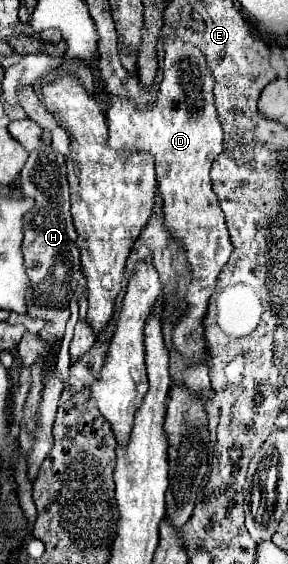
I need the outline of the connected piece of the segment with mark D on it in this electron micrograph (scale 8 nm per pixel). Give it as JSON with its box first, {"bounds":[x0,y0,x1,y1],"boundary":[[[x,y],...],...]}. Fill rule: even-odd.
{"bounds":[106,36,232,362],"boundary":[[[168,36],[164,40],[164,78],[160,82],[156,100],[150,106],[136,106],[130,98],[124,96],[110,96],[108,100],[108,112],[106,112],[106,122],[108,122],[108,130],[110,130],[110,138],[108,144],[116,150],[120,148],[138,148],[144,152],[150,152],[156,160],[156,172],[158,172],[158,188],[160,194],[164,198],[164,222],[166,228],[172,232],[172,236],[180,238],[186,246],[188,252],[188,260],[192,264],[192,282],[188,286],[188,294],[186,294],[186,302],[188,302],[188,310],[186,314],[178,320],[176,328],[174,328],[174,346],[176,350],[192,360],[198,362],[204,358],[204,340],[202,340],[202,318],[206,314],[208,308],[208,300],[214,294],[216,288],[216,280],[218,274],[222,270],[222,266],[228,262],[228,256],[232,254],[232,244],[230,244],[230,236],[224,224],[224,214],[220,210],[218,204],[218,196],[212,190],[212,182],[210,182],[210,166],[214,162],[214,158],[222,152],[222,138],[224,132],[220,128],[220,122],[216,118],[216,106],[214,106],[214,74],[206,64],[206,56],[202,54],[202,50],[194,44],[186,44],[184,40],[180,40],[178,36]]]}

